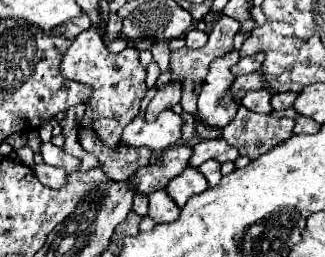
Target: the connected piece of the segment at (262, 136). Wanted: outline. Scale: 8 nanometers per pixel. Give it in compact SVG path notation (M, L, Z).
M240 106L236 118L226 128L222 128L222 138L230 146L238 148L240 156L256 160L260 154L288 140L292 136L292 128L292 118L276 120L270 114L254 114Z

